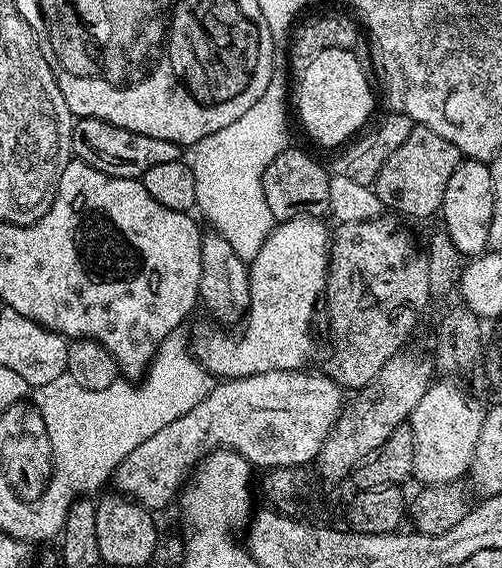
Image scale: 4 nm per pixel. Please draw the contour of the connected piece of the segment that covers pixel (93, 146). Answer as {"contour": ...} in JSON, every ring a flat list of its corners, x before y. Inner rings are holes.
{"contour":[[96,117,75,118,72,129,72,151,81,162,100,169,112,177,141,180,152,165,164,165,164,161,182,159,183,148,172,141,160,141,160,137,148,137,144,133,132,133,120,125,112,125]]}

